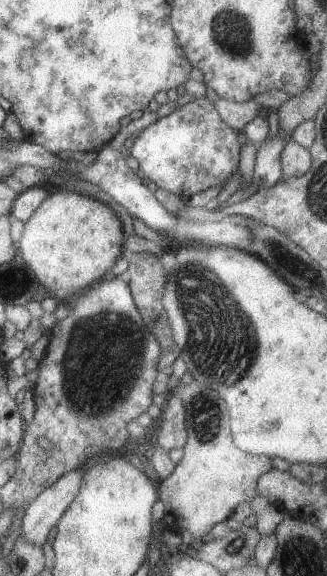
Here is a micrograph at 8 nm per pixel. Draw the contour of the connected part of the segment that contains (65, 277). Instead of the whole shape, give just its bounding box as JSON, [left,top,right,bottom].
[16,190,126,293]

